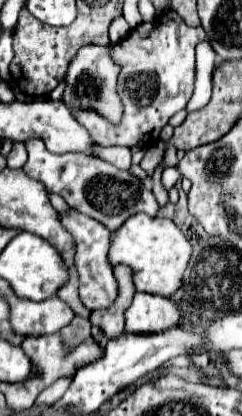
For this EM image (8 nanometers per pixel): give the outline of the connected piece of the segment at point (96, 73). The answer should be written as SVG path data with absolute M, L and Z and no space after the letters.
M85 46L77 52L77 56L73 58L69 72L67 72L67 88L63 94L63 102L67 102L73 108L99 110L105 118L109 118L111 122L117 124L123 114L121 100L115 92L119 66L109 58L109 52L111 52L111 46Z

